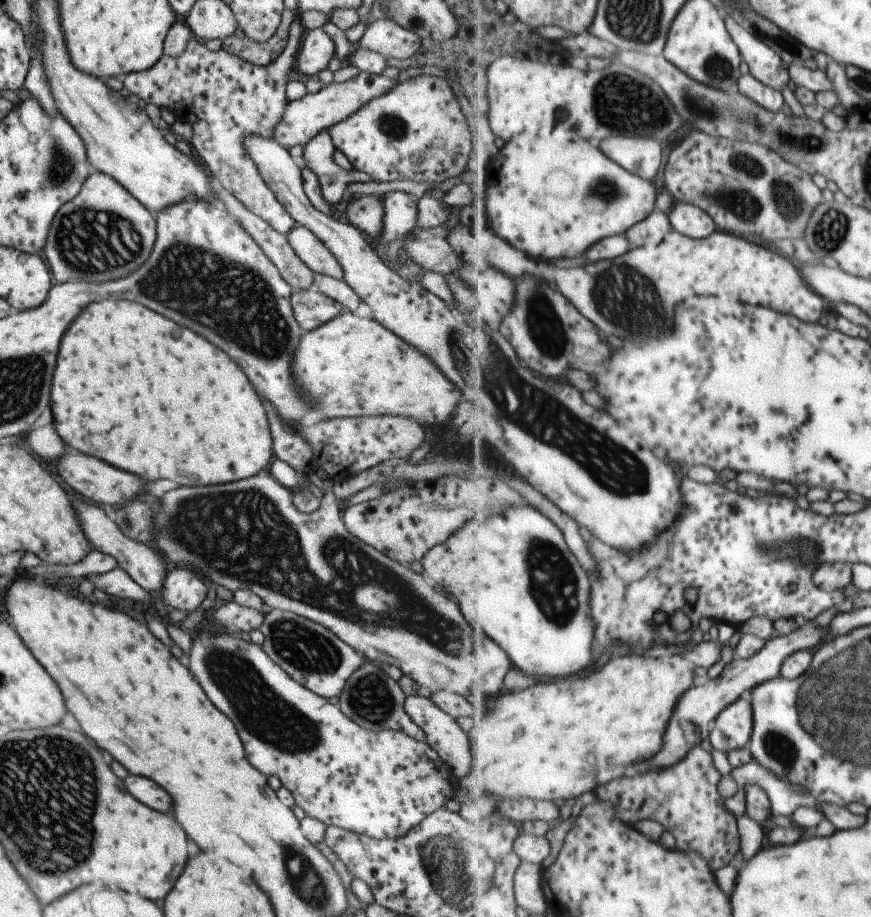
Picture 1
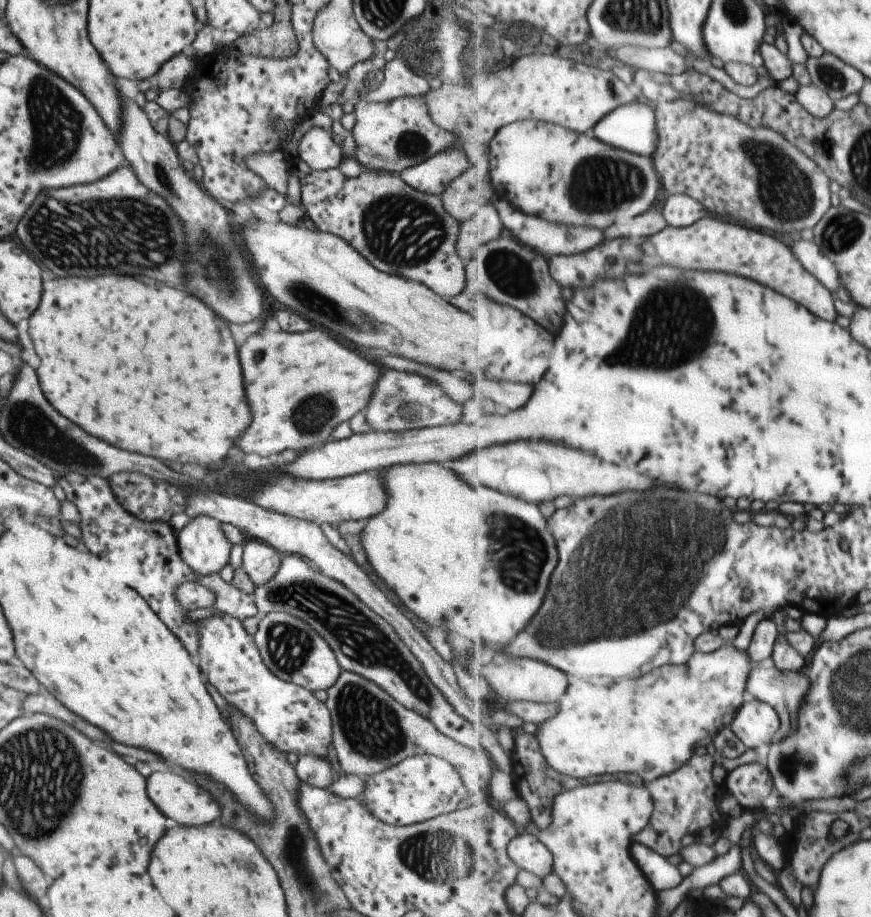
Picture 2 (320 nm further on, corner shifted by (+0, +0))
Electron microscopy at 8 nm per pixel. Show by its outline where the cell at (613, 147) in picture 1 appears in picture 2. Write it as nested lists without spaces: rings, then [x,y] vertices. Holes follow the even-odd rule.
[[[641,97],[611,111],[593,130],[595,136],[615,148],[651,156],[660,144],[656,109]]]

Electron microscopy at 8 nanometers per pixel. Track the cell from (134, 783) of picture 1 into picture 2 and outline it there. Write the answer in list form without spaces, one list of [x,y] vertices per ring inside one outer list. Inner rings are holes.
[[[153,772],[147,778],[147,796],[167,818],[183,826],[203,826],[213,822],[219,816],[219,806],[209,796],[209,792],[187,782],[181,774],[175,774],[175,772]]]

